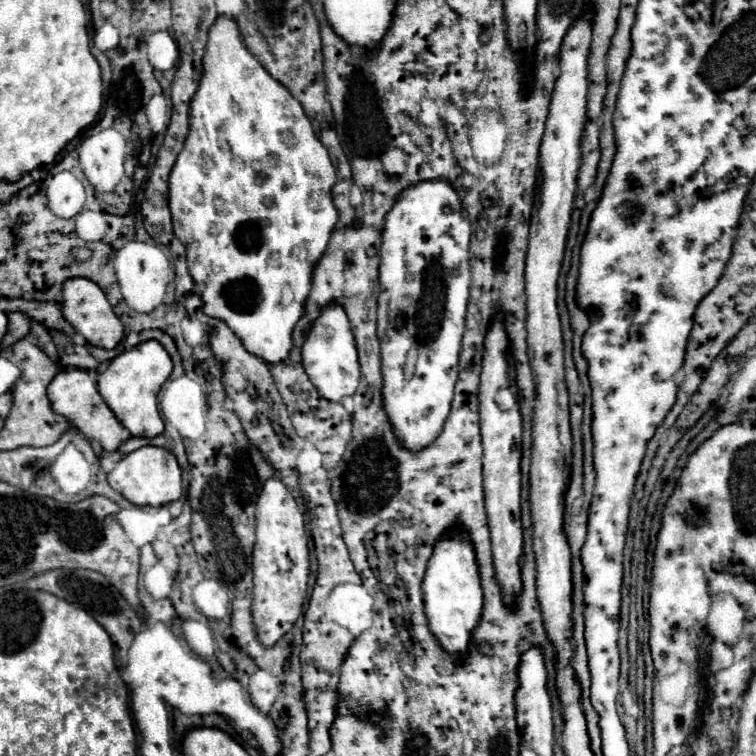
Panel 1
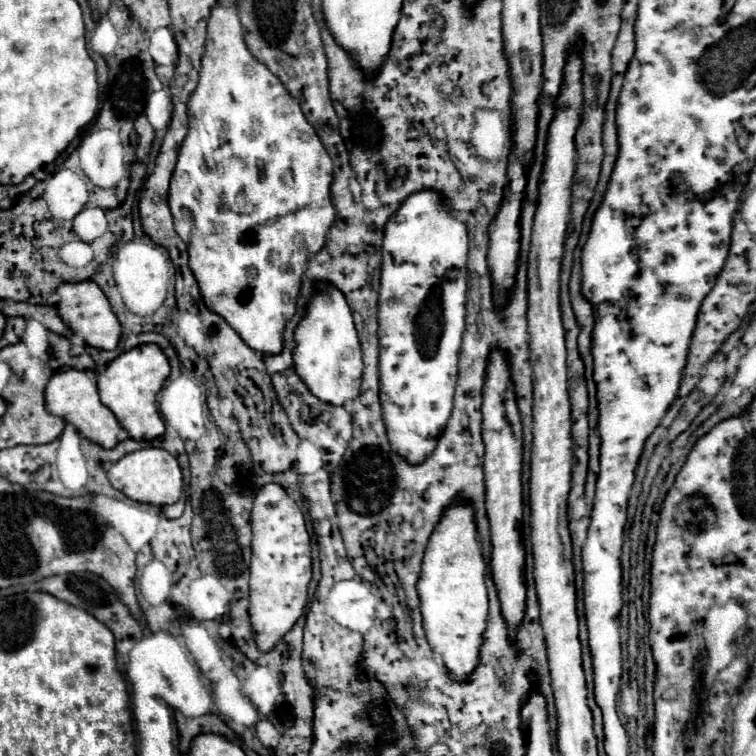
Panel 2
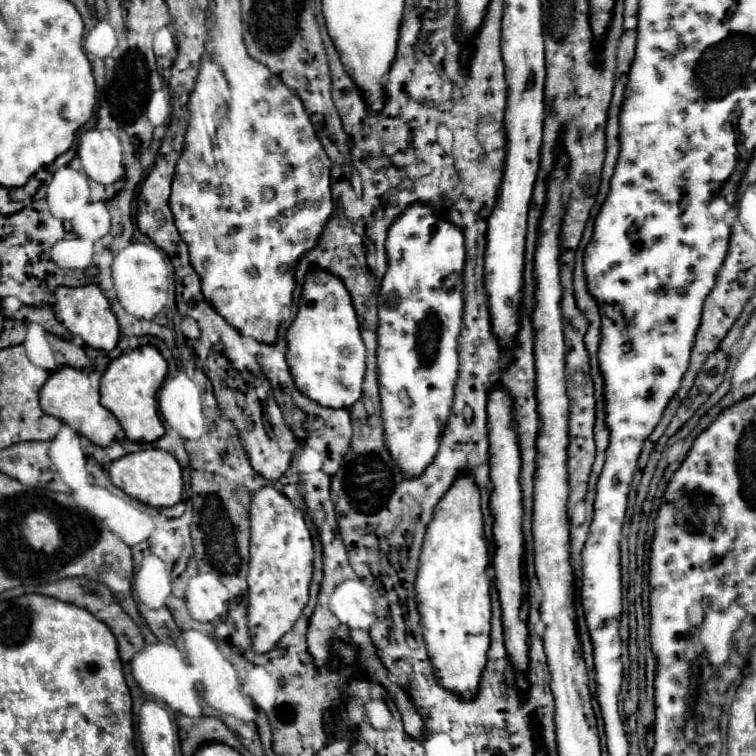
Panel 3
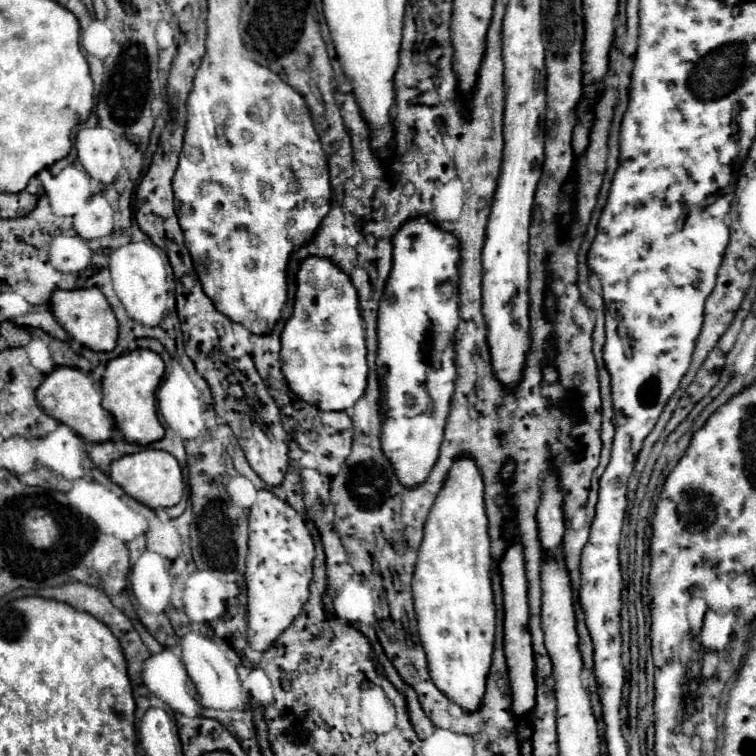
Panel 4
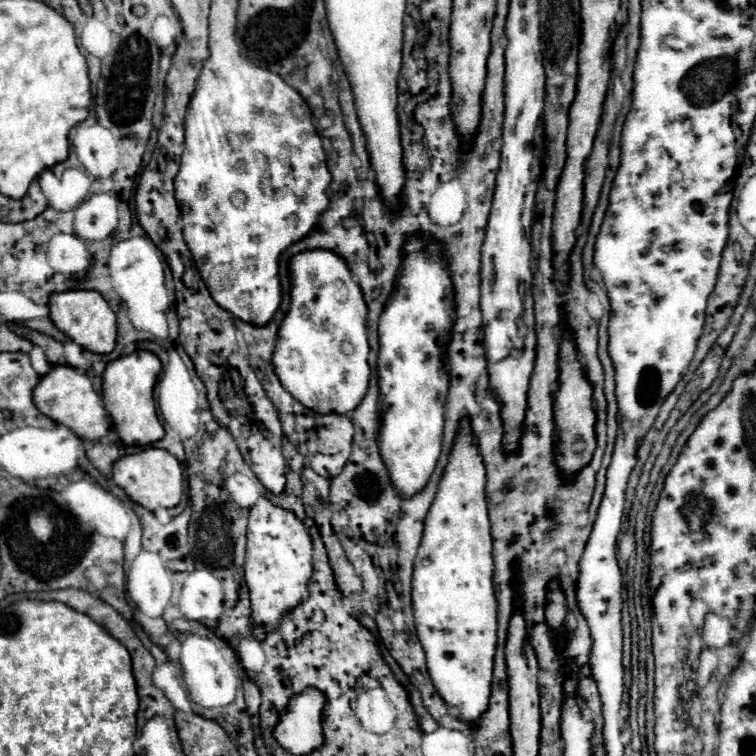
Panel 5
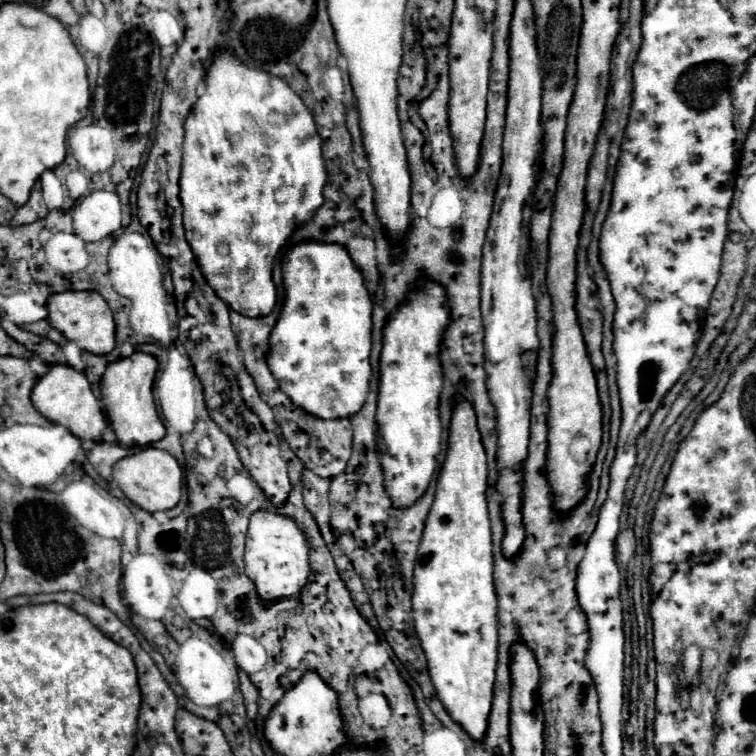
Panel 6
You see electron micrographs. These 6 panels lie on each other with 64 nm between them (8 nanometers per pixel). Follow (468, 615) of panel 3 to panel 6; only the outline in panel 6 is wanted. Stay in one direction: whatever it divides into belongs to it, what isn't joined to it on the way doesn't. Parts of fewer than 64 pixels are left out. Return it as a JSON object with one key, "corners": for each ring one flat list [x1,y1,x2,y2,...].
{"corners":[[460,400,452,412,448,454,416,556,412,614,438,698,474,740,482,740,488,726,498,660,486,476,486,454,476,426,476,414,468,400]]}

